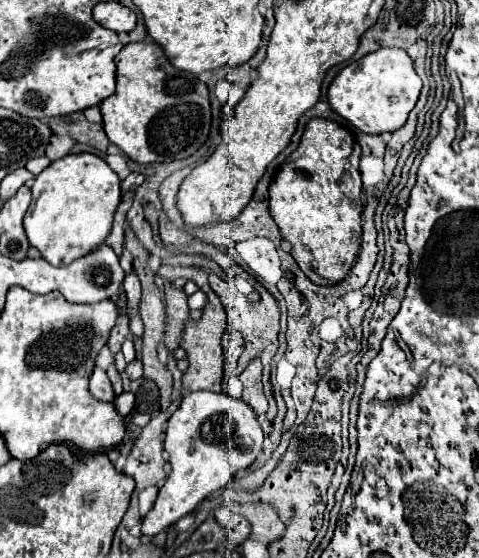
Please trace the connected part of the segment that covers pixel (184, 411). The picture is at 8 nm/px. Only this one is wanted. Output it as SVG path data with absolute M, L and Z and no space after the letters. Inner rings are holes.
M192 392L182 398L180 408L168 420L164 450L170 454L172 472L152 510L142 518L144 536L156 536L166 526L176 524L210 492L224 488L238 470L248 468L262 450L262 428L244 400L236 400L226 392Z

